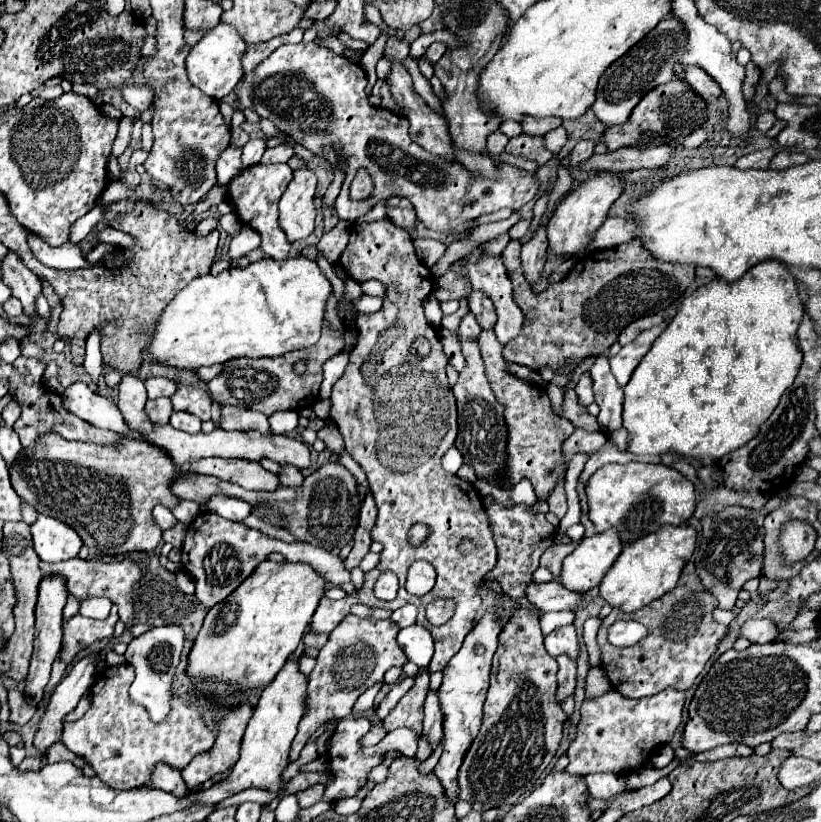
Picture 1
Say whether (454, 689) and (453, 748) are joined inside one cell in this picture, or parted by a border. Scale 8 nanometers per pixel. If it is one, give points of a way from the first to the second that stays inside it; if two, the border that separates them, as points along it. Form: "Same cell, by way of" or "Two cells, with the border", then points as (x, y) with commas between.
Same cell, by way of (455, 719)

